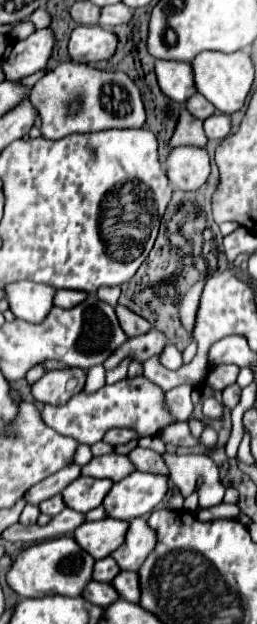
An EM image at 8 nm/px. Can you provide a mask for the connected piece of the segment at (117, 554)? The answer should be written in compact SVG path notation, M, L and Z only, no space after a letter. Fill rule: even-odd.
M135 518L129 524L129 530L125 534L125 542L111 554L115 562L119 562L121 570L133 570L143 564L143 560L149 556L149 552L157 544L157 534L149 528L145 518Z

